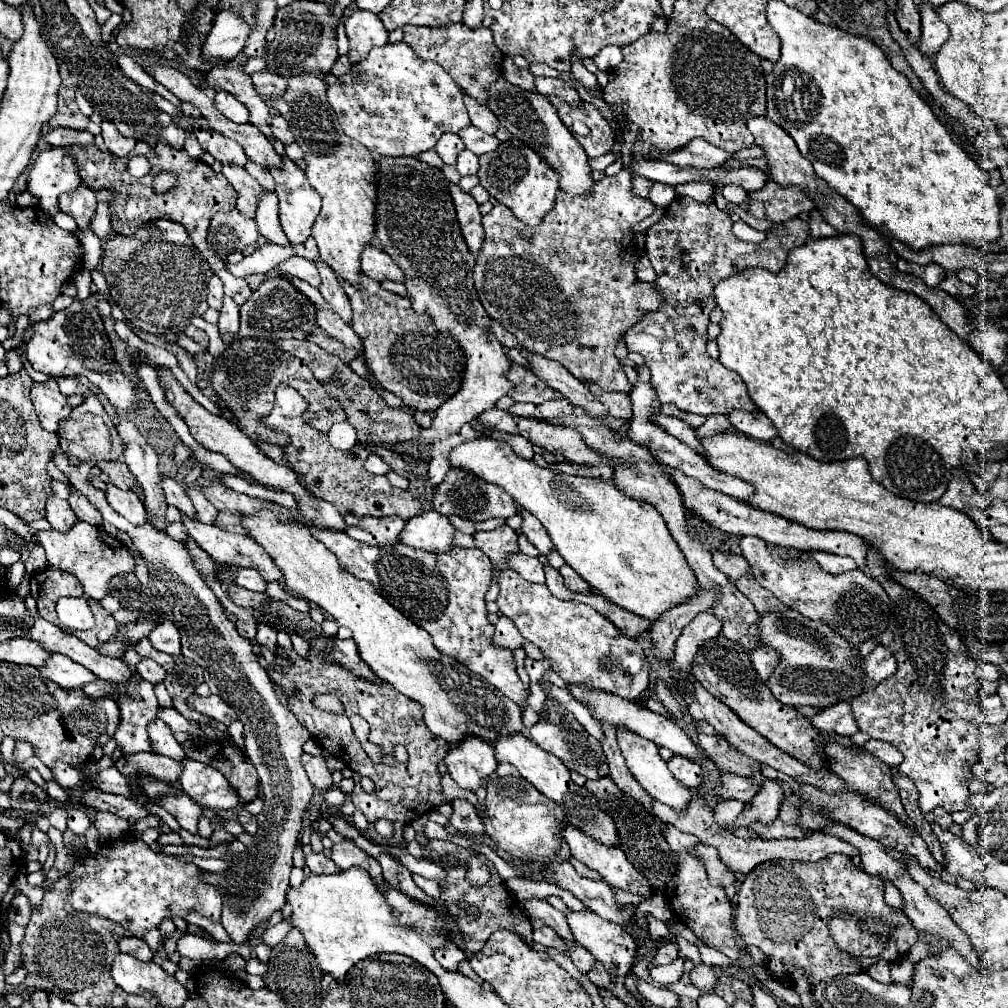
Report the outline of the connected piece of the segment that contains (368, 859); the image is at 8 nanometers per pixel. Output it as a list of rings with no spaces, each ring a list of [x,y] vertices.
[[[341,841],[341,843],[335,843],[333,847],[331,847],[331,851],[333,851],[333,855],[331,855],[331,859],[337,863],[337,867],[339,869],[349,869],[349,867],[355,867],[355,865],[359,865],[359,867],[363,867],[363,869],[367,869],[373,877],[375,877],[375,881],[379,881],[379,885],[383,885],[383,875],[381,875],[381,865],[379,865],[379,861],[377,859],[373,859],[371,855],[367,855],[365,851],[361,851],[353,841]]]

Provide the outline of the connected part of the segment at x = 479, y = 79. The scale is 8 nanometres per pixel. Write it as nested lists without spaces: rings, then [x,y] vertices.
[[[453,23],[451,27],[405,25],[403,41],[409,43],[419,53],[419,57],[439,63],[465,93],[469,93],[481,103],[487,101],[487,85],[501,75],[503,53],[499,53],[499,49],[493,43],[491,31],[485,27],[471,29],[465,23]]]

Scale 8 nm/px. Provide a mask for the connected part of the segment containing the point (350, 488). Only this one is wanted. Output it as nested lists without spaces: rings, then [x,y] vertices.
[[[287,384],[280,385],[275,393],[275,407],[267,417],[261,417],[261,425],[289,435],[289,443],[281,447],[285,459],[299,475],[303,475],[305,487],[311,493],[323,497],[325,501],[333,503],[339,509],[347,525],[357,525],[367,515],[371,517],[397,515],[409,521],[411,517],[423,513],[423,505],[417,497],[413,497],[413,493],[393,487],[385,475],[373,475],[363,467],[363,461],[369,455],[369,451],[361,443],[357,443],[351,451],[335,449],[329,443],[327,435],[315,431],[311,425],[303,421],[305,409],[307,401],[293,387]]]

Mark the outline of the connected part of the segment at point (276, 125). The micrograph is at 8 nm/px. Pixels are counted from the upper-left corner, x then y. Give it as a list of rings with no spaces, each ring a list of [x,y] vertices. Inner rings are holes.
[[[273,115],[271,121],[269,121],[269,127],[273,131],[273,137],[279,139],[283,145],[293,143],[293,133],[289,131],[289,125],[287,125],[287,121],[281,115]]]

